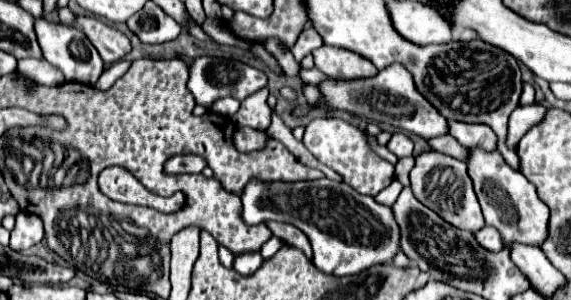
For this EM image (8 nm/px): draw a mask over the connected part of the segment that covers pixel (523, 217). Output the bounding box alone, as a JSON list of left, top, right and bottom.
[467,148,549,248]

